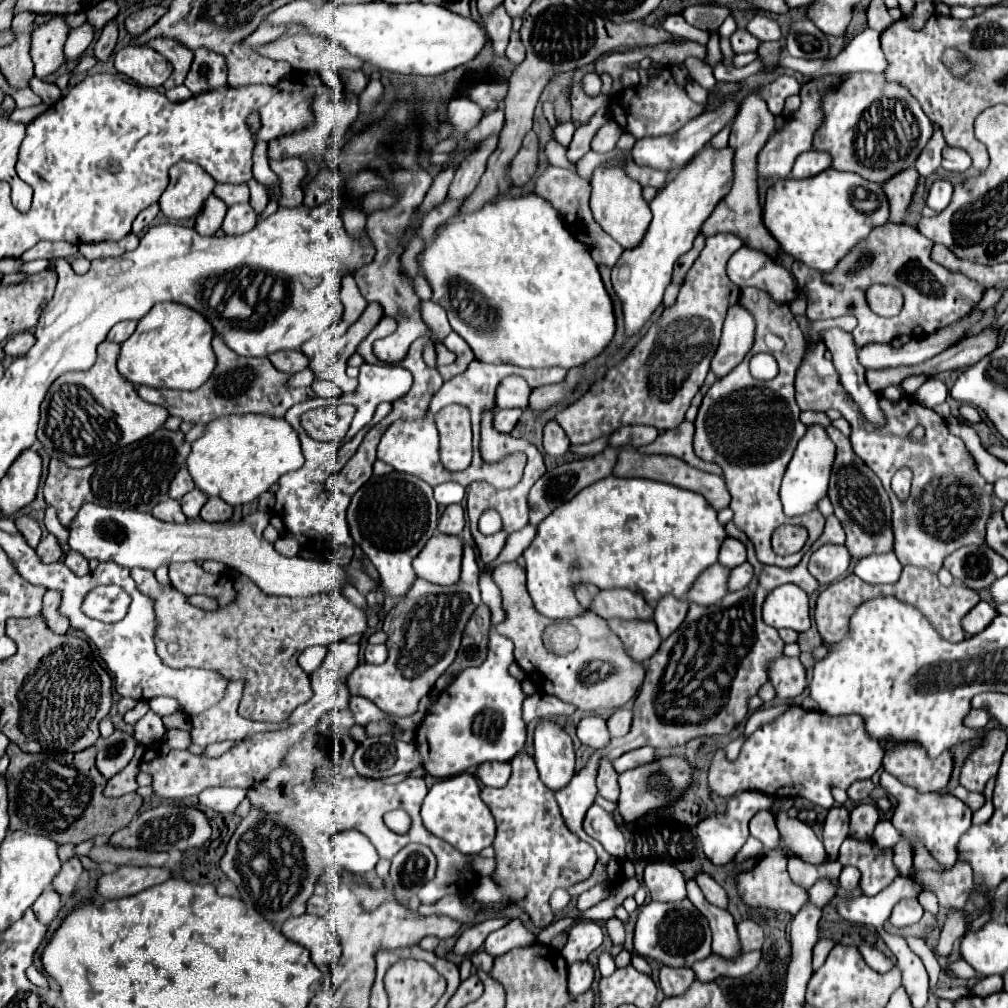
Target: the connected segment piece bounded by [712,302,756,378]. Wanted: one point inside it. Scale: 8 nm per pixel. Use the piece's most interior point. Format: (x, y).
(737, 338)

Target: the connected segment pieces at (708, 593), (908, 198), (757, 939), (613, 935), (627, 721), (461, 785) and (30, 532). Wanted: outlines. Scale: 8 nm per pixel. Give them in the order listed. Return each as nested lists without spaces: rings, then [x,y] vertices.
[[[722,564],[710,566],[706,572],[698,576],[694,586],[690,588],[688,600],[700,606],[718,604],[728,594],[728,576],[730,576],[730,568]]]
[[[910,168],[882,184],[888,196],[888,202],[890,202],[890,222],[894,224],[906,222],[906,216],[910,214],[910,204],[912,204],[916,186],[918,186],[918,178],[920,174],[914,168]]]
[[[743,920],[736,927],[738,936],[742,940],[742,950],[744,952],[762,948],[762,940],[766,940],[766,934],[764,934],[762,926],[758,926],[754,920]]]
[[[608,918],[606,920],[606,930],[608,930],[608,936],[614,944],[622,944],[624,942],[624,926],[618,918]]]
[[[620,708],[608,718],[608,730],[612,736],[626,736],[632,726],[632,710]]]
[[[464,772],[442,782],[436,782],[422,804],[422,820],[424,826],[438,838],[452,844],[462,854],[480,854],[494,842],[496,836],[496,822],[488,806],[480,798],[480,784],[478,780]]]
[[[18,516],[15,522],[18,524],[18,528],[20,528],[20,534],[22,534],[26,540],[34,540],[34,544],[38,544],[42,532],[40,532],[40,526],[38,526],[32,518],[28,518],[28,516]]]

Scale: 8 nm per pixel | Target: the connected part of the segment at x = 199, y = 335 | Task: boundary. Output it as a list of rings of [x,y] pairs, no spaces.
[[[174,302],[154,304],[138,322],[136,332],[122,344],[118,370],[136,386],[196,390],[216,370],[216,356],[210,346],[212,338],[214,328],[200,312]]]

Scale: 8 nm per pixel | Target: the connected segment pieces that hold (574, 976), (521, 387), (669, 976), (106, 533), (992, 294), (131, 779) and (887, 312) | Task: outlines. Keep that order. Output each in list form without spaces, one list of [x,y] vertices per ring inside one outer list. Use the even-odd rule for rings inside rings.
[[[576,962],[568,968],[568,994],[570,998],[578,998],[588,992],[594,980],[594,968],[588,962]]]
[[[508,376],[498,384],[496,404],[498,408],[524,408],[528,404],[532,388],[520,376]]]
[[[660,968],[660,986],[664,994],[670,996],[682,996],[694,982],[694,972],[690,968]]]
[[[82,504],[78,510],[74,522],[68,526],[68,546],[72,552],[80,552],[86,560],[100,560],[100,562],[114,562],[118,566],[126,568],[146,568],[146,570],[156,570],[160,566],[170,566],[172,562],[190,562],[190,560],[218,560],[226,564],[228,568],[238,570],[240,574],[248,576],[252,582],[256,582],[266,594],[284,594],[284,596],[310,596],[310,594],[342,594],[340,584],[348,582],[348,574],[344,572],[342,566],[334,562],[324,562],[324,560],[304,560],[304,558],[284,558],[280,556],[270,542],[264,542],[262,530],[264,522],[270,522],[270,512],[252,512],[240,522],[220,522],[220,524],[210,524],[204,520],[194,520],[194,522],[184,522],[184,524],[168,524],[152,514],[144,512],[134,512],[134,510],[120,510],[120,508],[106,508],[98,504]]]
[[[994,288],[986,290],[981,301],[972,308],[972,312],[976,310],[985,310],[994,306],[1000,300],[1004,292],[1005,290],[995,290]]]
[[[138,748],[132,762],[122,772],[118,772],[114,778],[108,780],[106,790],[104,790],[108,798],[118,798],[118,796],[124,796],[124,794],[130,794],[130,792],[138,790],[136,774],[138,774],[138,764],[142,760],[142,754],[144,754],[144,748]]]
[[[874,284],[870,286],[868,294],[868,304],[870,308],[880,314],[880,316],[896,316],[902,308],[902,292],[894,286],[882,286],[882,284]]]

